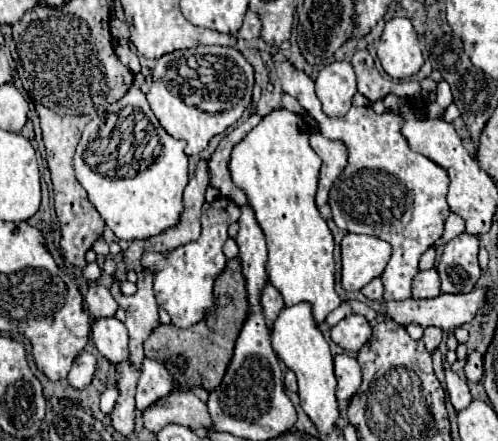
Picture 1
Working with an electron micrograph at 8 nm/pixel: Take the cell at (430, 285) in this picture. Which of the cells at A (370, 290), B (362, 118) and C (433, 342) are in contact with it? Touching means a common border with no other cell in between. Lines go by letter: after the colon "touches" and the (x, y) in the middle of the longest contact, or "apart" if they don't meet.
A: apart
B: touches (412, 282)
C: apart

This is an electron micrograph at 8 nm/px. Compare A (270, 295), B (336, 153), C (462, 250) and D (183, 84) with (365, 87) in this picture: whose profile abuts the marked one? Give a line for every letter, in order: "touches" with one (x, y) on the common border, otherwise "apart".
A: apart
B: apart
C: apart
D: apart

